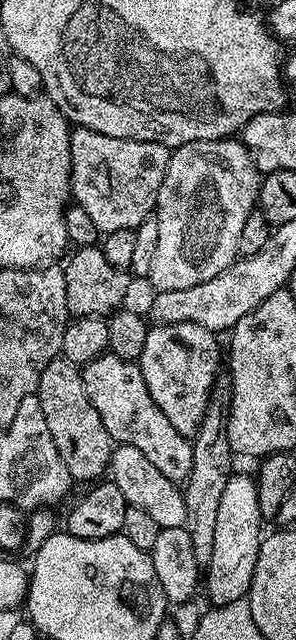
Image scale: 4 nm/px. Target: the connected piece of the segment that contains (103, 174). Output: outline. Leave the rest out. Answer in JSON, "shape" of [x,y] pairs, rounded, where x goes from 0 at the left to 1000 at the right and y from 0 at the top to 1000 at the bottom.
{"shape":[[[243,200],[236,216],[243,242],[240,311],[318,347],[328,364],[456,358],[527,328],[537,292],[551,289],[574,234],[534,222],[372,216],[301,200]]]}

